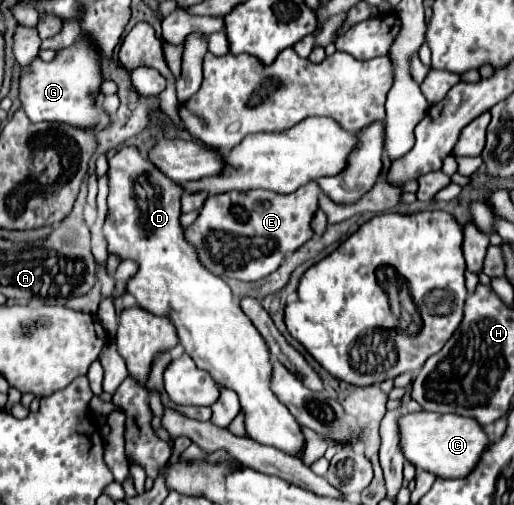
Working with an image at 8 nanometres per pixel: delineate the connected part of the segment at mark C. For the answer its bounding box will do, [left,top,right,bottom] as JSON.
[400,412,492,478]

